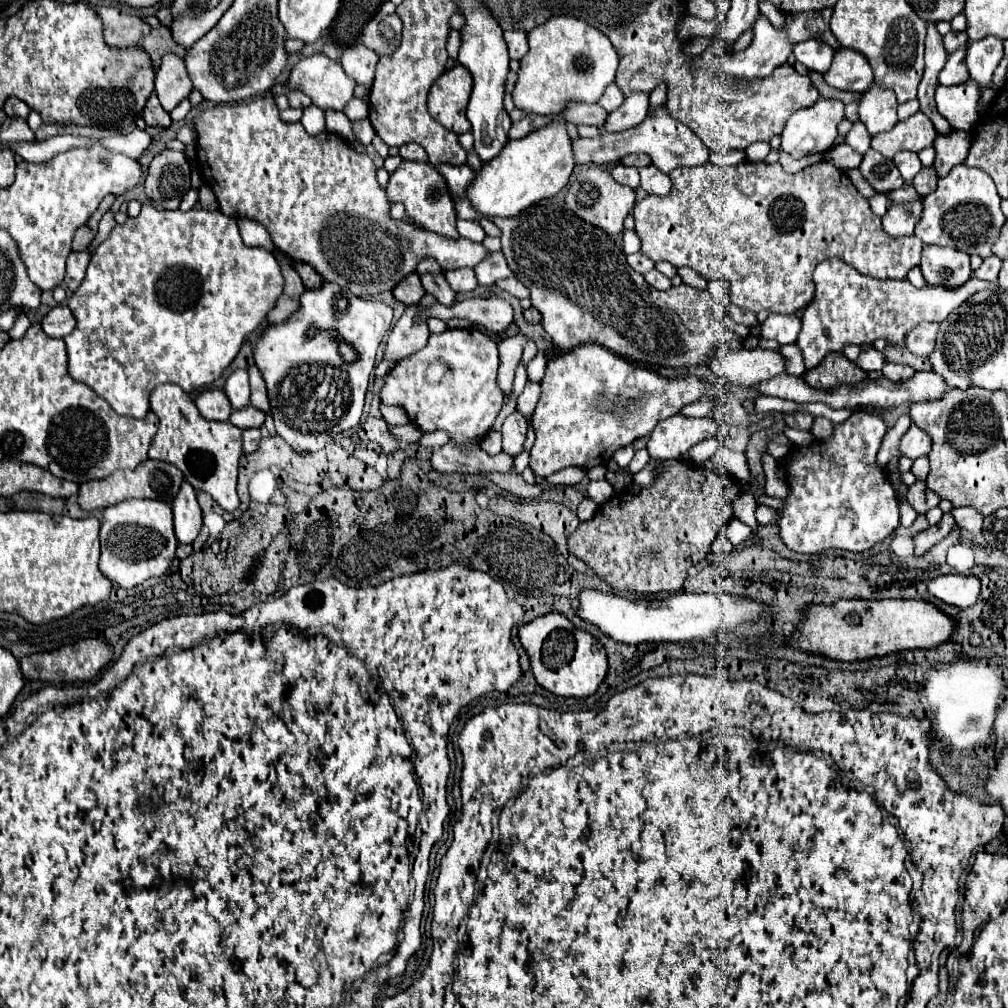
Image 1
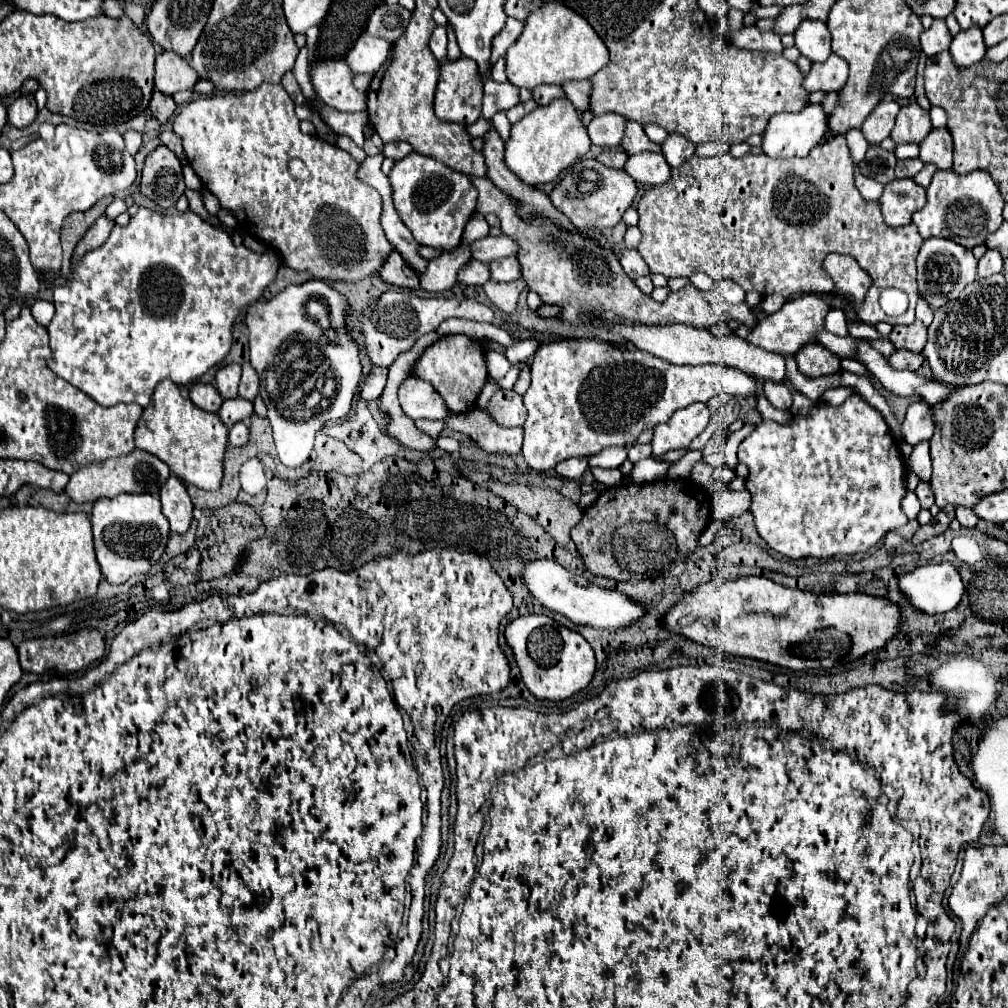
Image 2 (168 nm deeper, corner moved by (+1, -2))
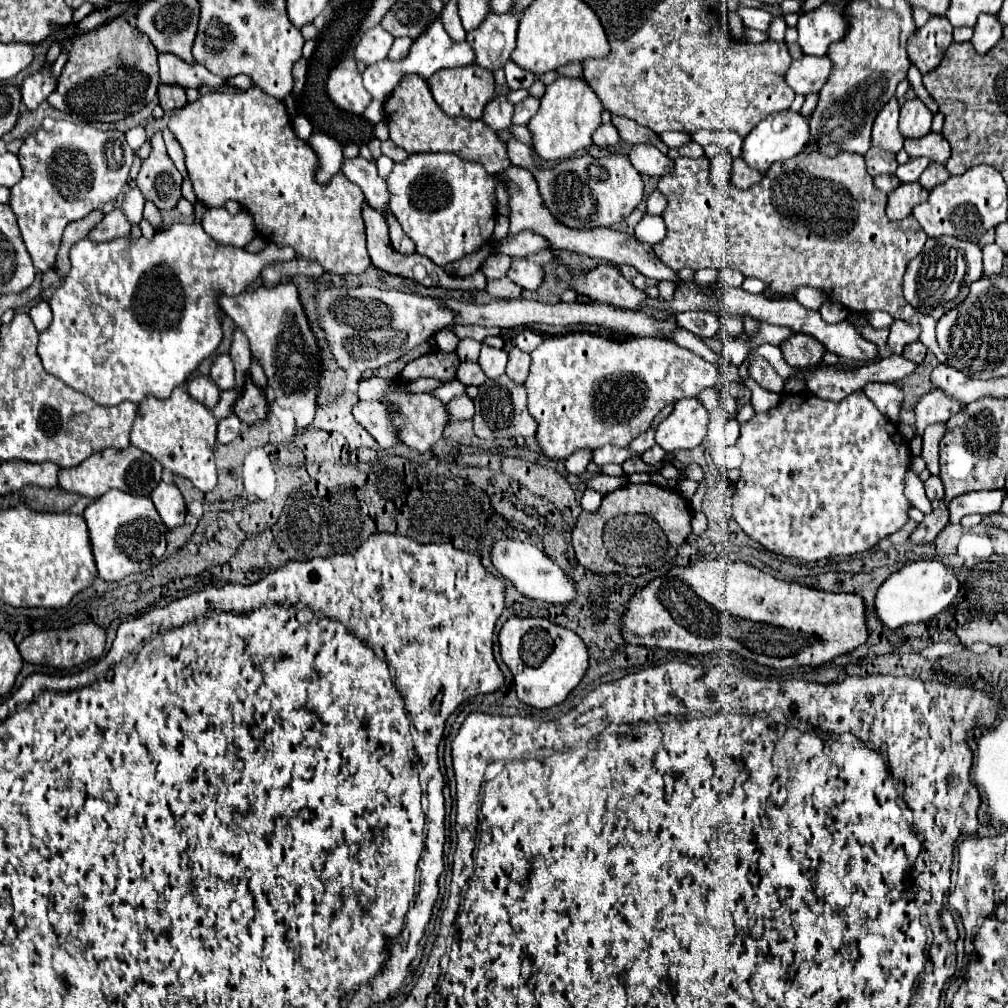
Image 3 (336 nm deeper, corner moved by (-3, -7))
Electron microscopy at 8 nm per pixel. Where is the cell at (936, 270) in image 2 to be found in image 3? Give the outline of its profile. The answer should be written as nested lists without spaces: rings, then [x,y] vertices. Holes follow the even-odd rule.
[[[954,236],[928,238],[920,254],[910,260],[904,274],[902,292],[916,312],[940,320],[948,310],[956,308],[970,292],[970,284],[982,278],[982,250],[976,242],[964,242]]]

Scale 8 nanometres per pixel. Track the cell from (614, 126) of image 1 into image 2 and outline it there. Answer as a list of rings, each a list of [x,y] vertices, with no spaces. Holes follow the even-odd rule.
[[[608,113],[602,117],[594,117],[588,125],[588,135],[594,145],[606,145],[606,147],[618,147],[624,139],[626,129],[626,117],[618,113]]]

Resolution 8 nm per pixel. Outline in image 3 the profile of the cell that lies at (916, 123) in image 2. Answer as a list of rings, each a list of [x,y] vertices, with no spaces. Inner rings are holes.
[[[906,100],[900,108],[900,132],[904,138],[926,136],[932,124],[932,112],[918,100]]]

